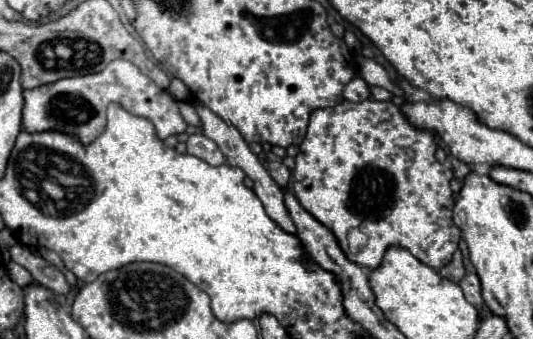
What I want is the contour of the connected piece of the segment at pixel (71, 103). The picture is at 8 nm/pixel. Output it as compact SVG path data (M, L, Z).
M124 59L112 61L100 73L78 75L56 81L54 85L42 85L38 89L24 91L22 125L26 131L62 131L76 135L82 143L90 143L106 125L108 103L120 103L126 111L150 119L160 139L166 139L168 135L180 135L188 127L178 111L176 99L168 91L160 89L150 77L140 73L136 65Z

